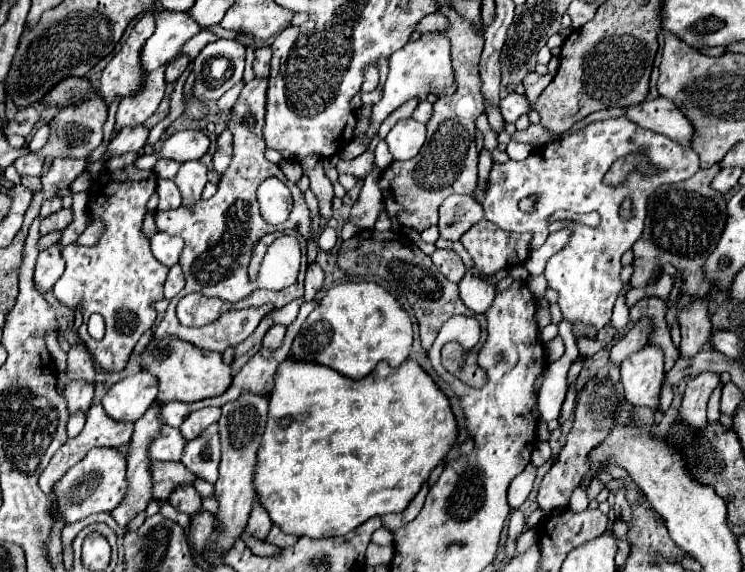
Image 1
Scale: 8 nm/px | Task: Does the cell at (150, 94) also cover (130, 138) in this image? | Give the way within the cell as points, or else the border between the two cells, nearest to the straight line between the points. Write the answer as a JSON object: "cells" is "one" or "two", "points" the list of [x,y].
{"cells":"two","points":[[114,136],[117,136],[122,130],[125,130],[127,127],[133,128],[138,127],[139,125],[144,125]]}

